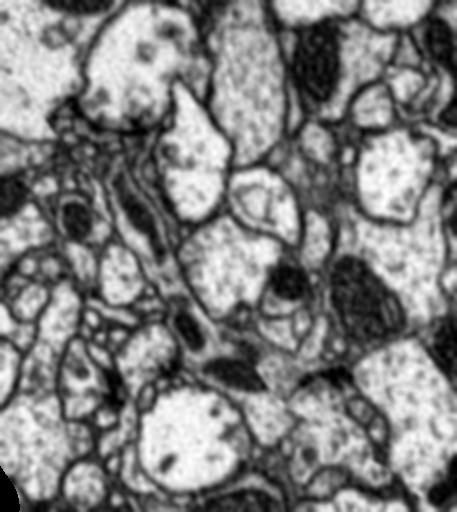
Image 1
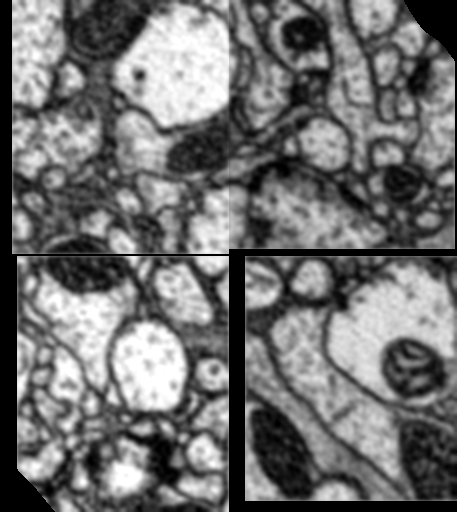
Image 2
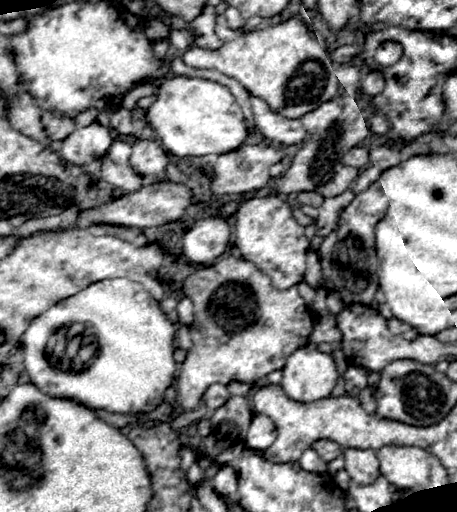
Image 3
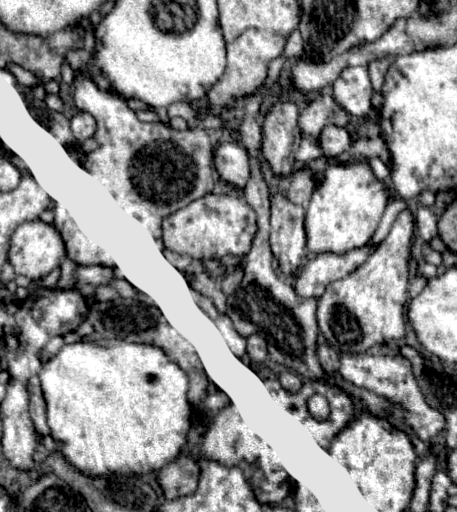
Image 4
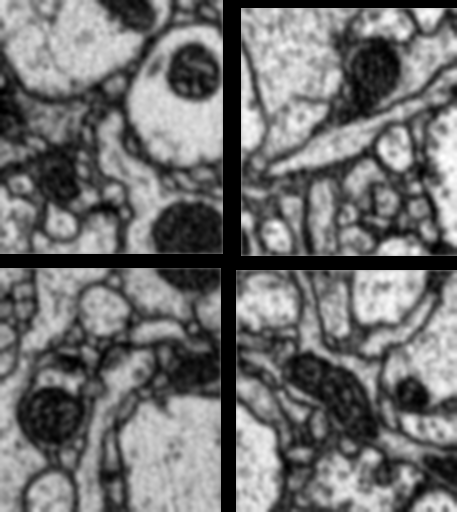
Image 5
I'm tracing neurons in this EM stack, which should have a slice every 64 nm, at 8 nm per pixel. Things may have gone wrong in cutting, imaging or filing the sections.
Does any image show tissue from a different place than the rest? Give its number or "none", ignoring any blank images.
none

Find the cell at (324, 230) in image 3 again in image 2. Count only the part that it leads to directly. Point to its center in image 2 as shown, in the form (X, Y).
(155, 193)

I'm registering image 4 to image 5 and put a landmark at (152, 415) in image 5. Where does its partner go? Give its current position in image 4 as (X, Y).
(78, 357)

